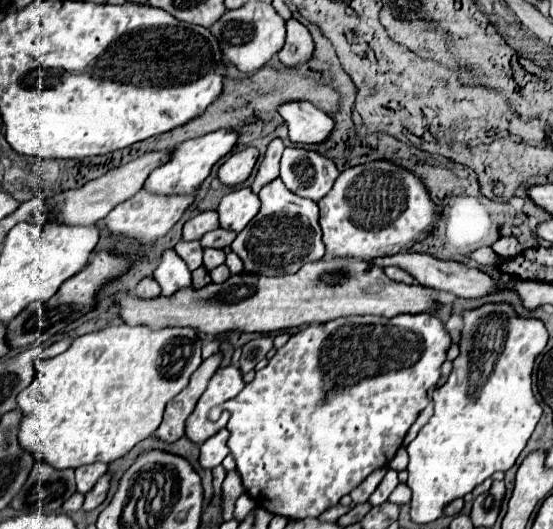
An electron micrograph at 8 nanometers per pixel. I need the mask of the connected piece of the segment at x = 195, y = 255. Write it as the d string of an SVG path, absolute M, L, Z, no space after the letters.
M181 239L175 245L175 251L181 255L181 259L187 261L187 265L189 265L191 271L195 271L197 267L203 265L203 247L201 247L199 241L183 241Z

